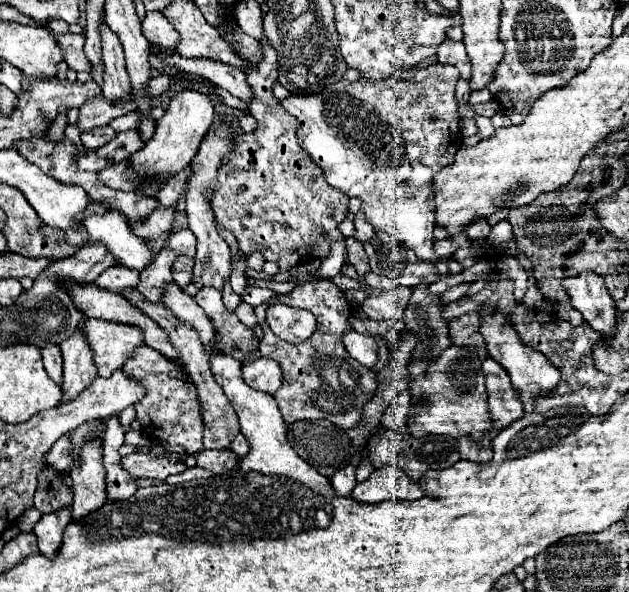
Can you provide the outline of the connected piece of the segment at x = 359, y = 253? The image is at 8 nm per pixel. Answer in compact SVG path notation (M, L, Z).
M348 237L346 245L348 245L348 261L354 265L354 269L360 277L366 275L370 271L370 265L368 265L368 257L364 253L364 247L354 237Z

